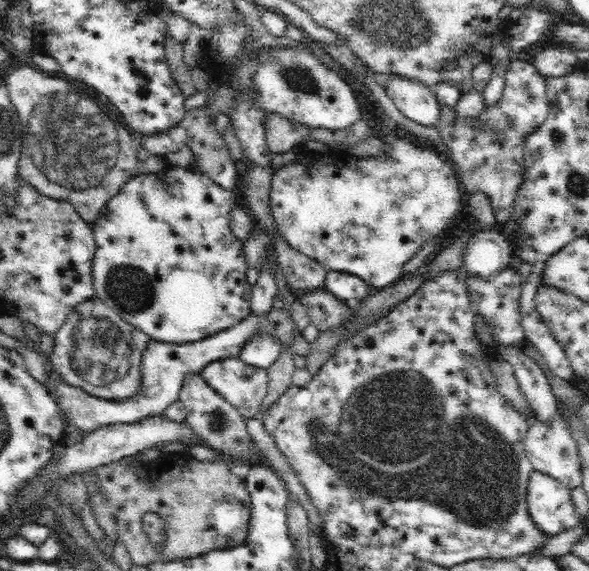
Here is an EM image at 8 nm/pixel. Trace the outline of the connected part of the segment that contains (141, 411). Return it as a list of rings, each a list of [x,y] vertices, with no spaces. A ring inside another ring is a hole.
[[[284,308],[272,309],[270,313],[261,316],[251,313],[232,328],[224,329],[204,340],[182,345],[151,340],[141,355],[141,384],[134,397],[128,397],[124,401],[104,400],[55,378],[51,381],[52,389],[49,389],[49,394],[56,401],[60,411],[66,414],[65,417],[83,433],[89,434],[100,427],[116,423],[138,423],[146,417],[163,415],[174,401],[179,400],[179,391],[186,375],[201,372],[211,361],[239,357],[240,349],[244,348],[249,339],[262,333],[274,336],[282,344],[283,349],[288,349],[300,332],[292,314]]]

